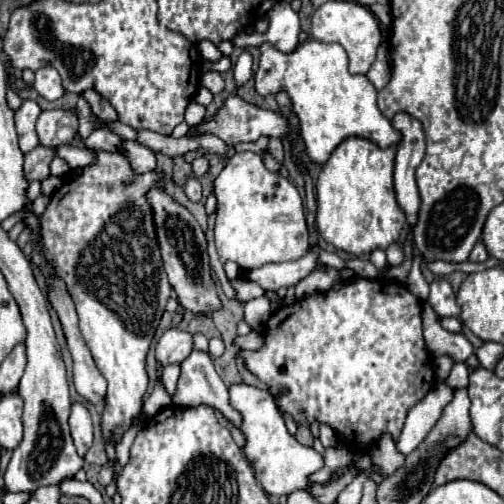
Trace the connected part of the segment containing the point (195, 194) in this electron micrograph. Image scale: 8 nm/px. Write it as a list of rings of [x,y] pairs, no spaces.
[[[191,177],[191,179],[187,181],[187,185],[185,185],[185,193],[187,193],[187,197],[189,197],[191,201],[199,203],[199,201],[201,201],[201,183],[199,183],[195,177]]]

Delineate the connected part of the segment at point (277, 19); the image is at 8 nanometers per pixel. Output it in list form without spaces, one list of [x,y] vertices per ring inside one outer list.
[[[279,1],[279,5],[275,5],[275,9],[267,13],[267,17],[269,17],[267,33],[251,33],[243,29],[237,33],[233,43],[261,45],[263,41],[267,41],[283,53],[289,53],[291,49],[295,49],[299,43],[301,23],[299,23],[299,15],[291,9],[291,5],[287,1]]]

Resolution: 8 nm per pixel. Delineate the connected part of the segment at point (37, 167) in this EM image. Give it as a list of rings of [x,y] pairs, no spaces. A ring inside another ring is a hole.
[[[35,147],[31,153],[25,155],[25,163],[23,163],[23,173],[27,181],[41,181],[49,175],[49,161],[55,157],[55,151],[49,147]]]

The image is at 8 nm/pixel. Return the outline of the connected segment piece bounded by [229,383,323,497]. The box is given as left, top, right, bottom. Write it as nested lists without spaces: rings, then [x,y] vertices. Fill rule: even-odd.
[[[235,383],[229,387],[229,401],[231,407],[241,413],[239,429],[245,437],[243,453],[251,463],[255,471],[255,479],[265,489],[265,493],[269,497],[283,497],[291,491],[307,489],[309,485],[307,475],[323,467],[323,457],[315,449],[303,447],[295,437],[287,433],[283,415],[279,413],[271,393],[247,383]]]

